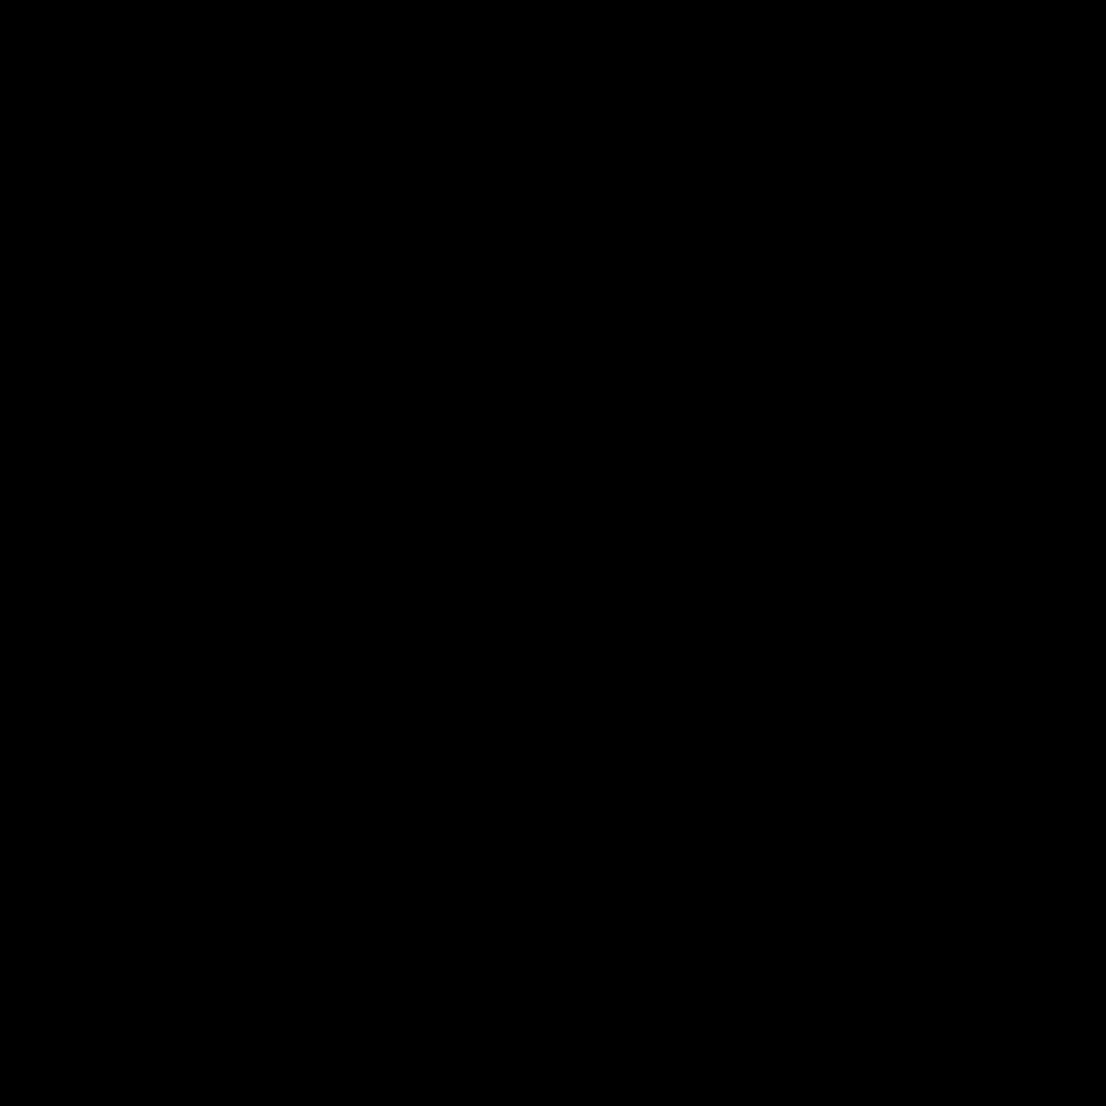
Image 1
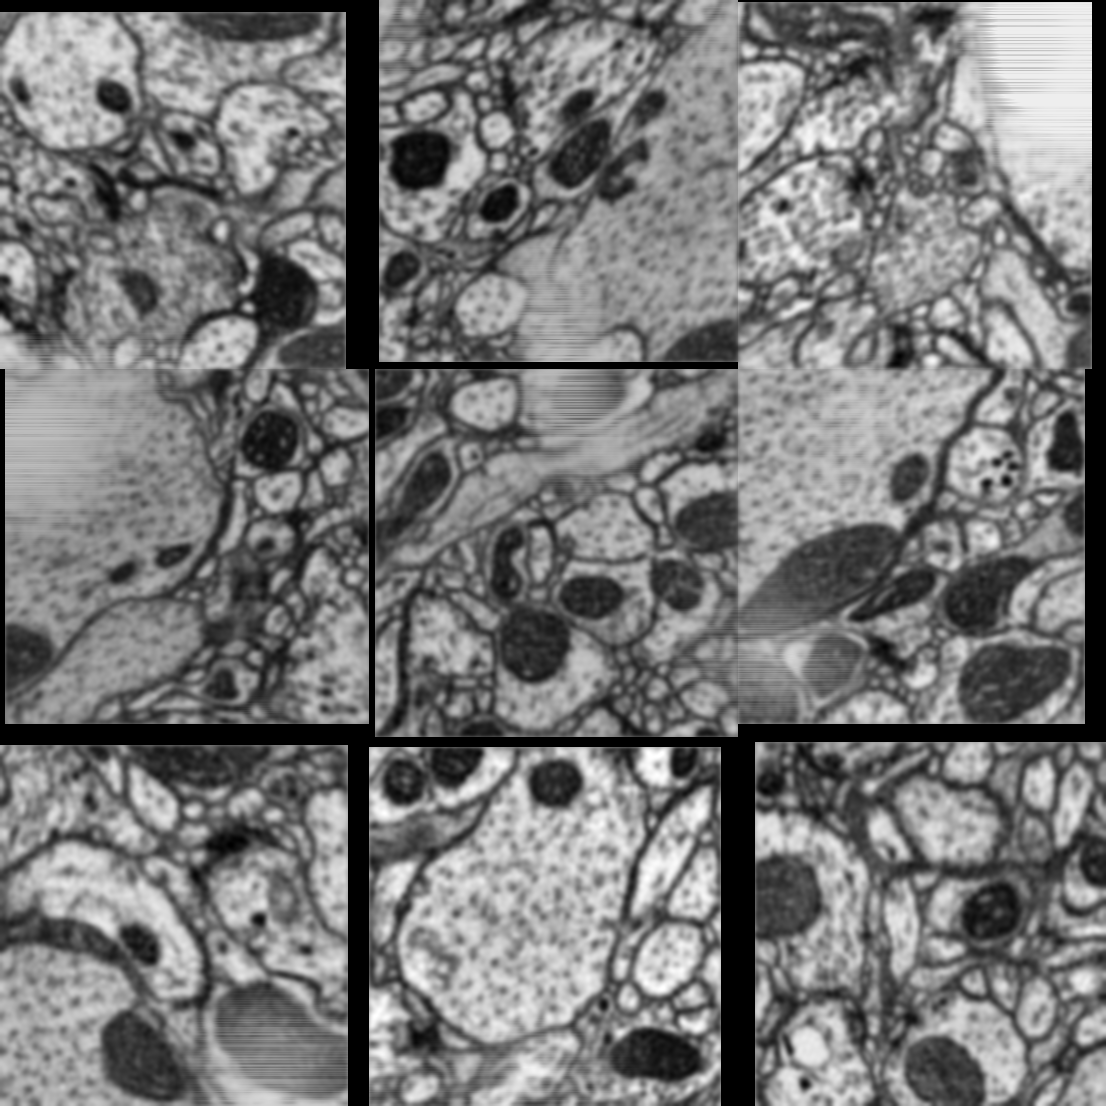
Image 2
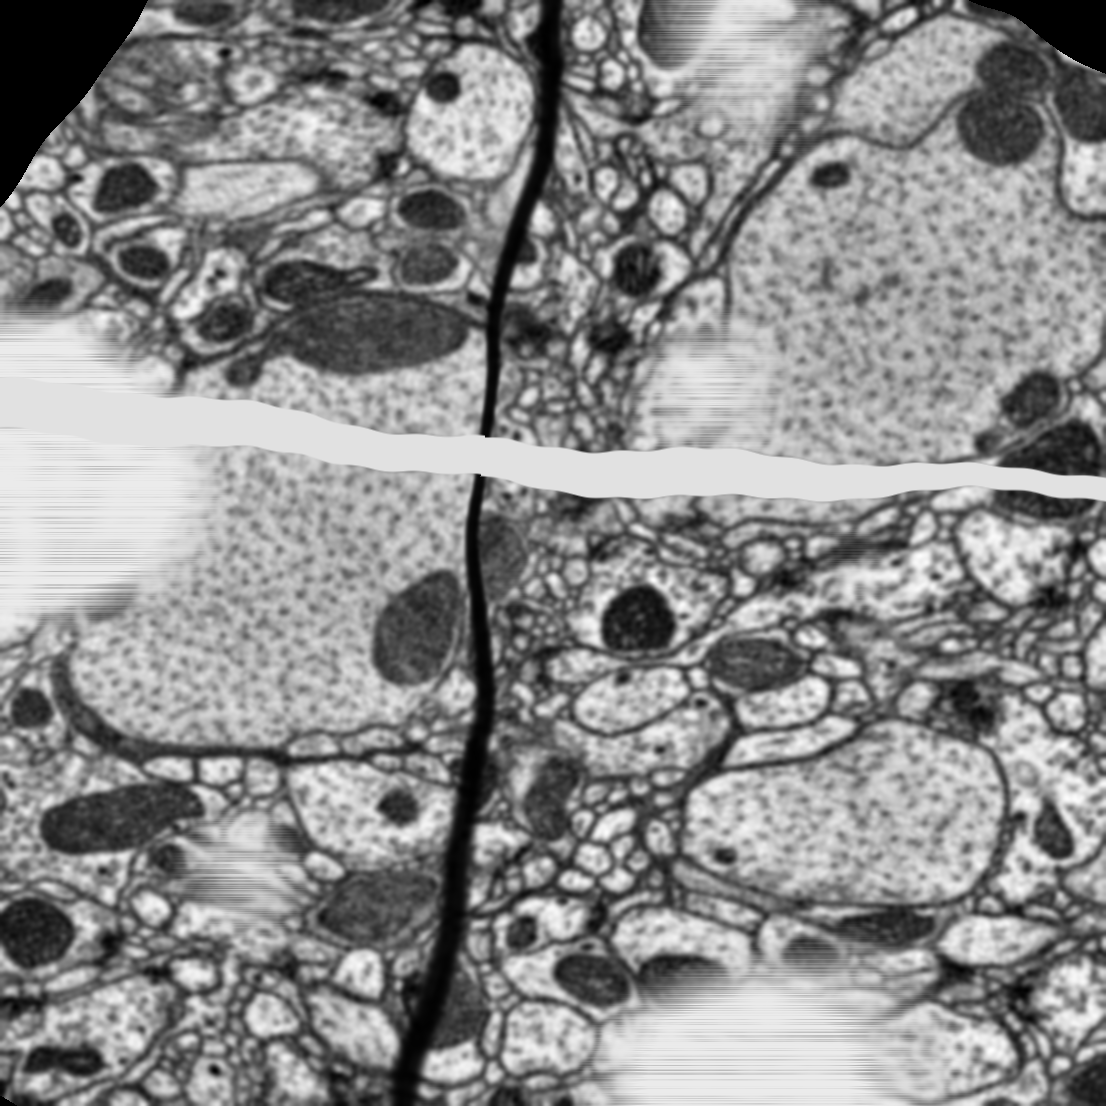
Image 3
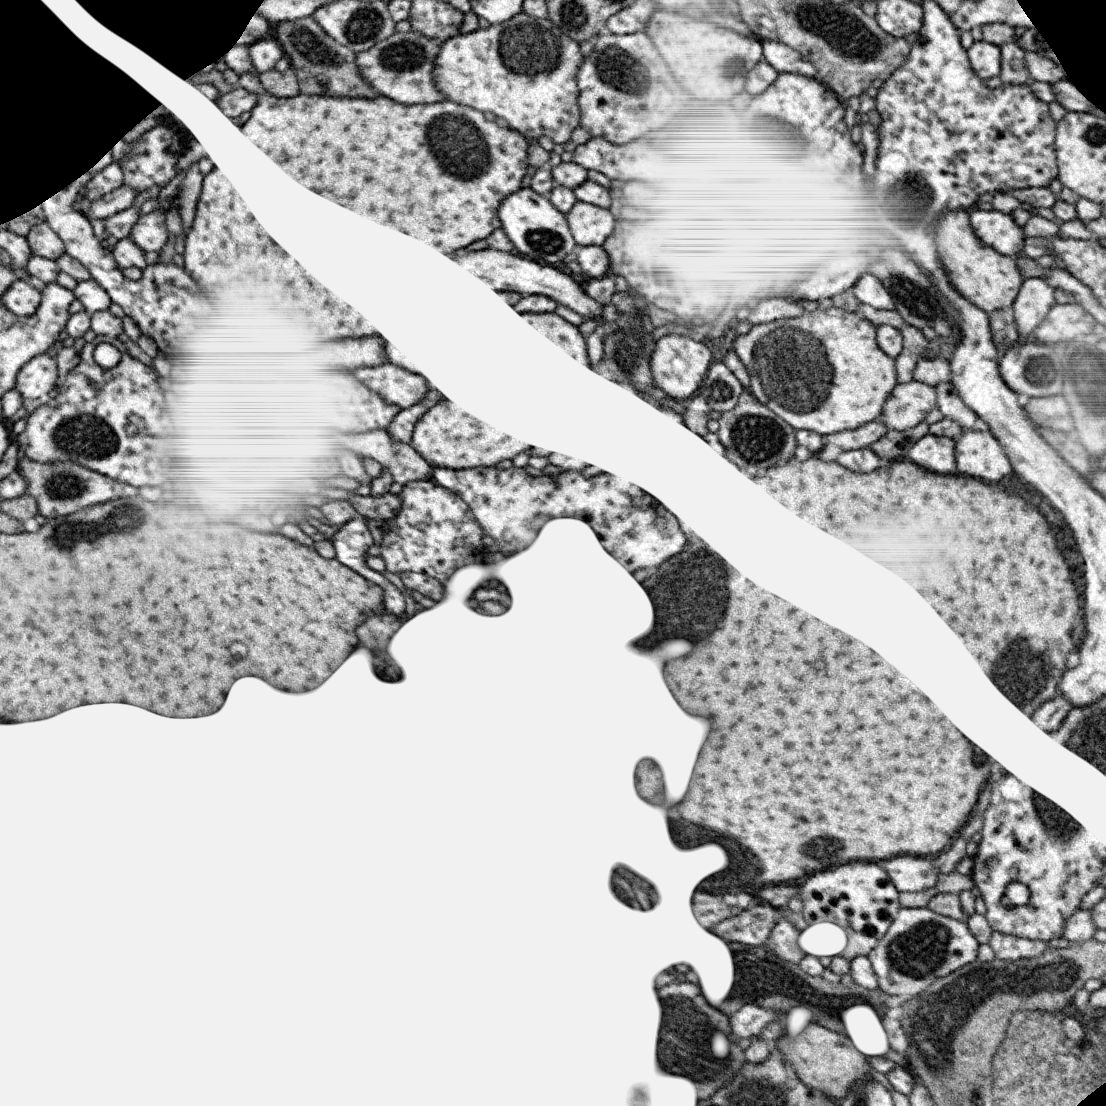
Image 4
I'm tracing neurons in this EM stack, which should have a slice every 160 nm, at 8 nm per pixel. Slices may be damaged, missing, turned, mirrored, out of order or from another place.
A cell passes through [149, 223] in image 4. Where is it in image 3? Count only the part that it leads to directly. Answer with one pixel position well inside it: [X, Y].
[1067, 711]

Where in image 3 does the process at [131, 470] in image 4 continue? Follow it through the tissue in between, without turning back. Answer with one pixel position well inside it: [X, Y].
[1016, 564]

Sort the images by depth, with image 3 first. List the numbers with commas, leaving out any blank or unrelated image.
3, 2, 4

